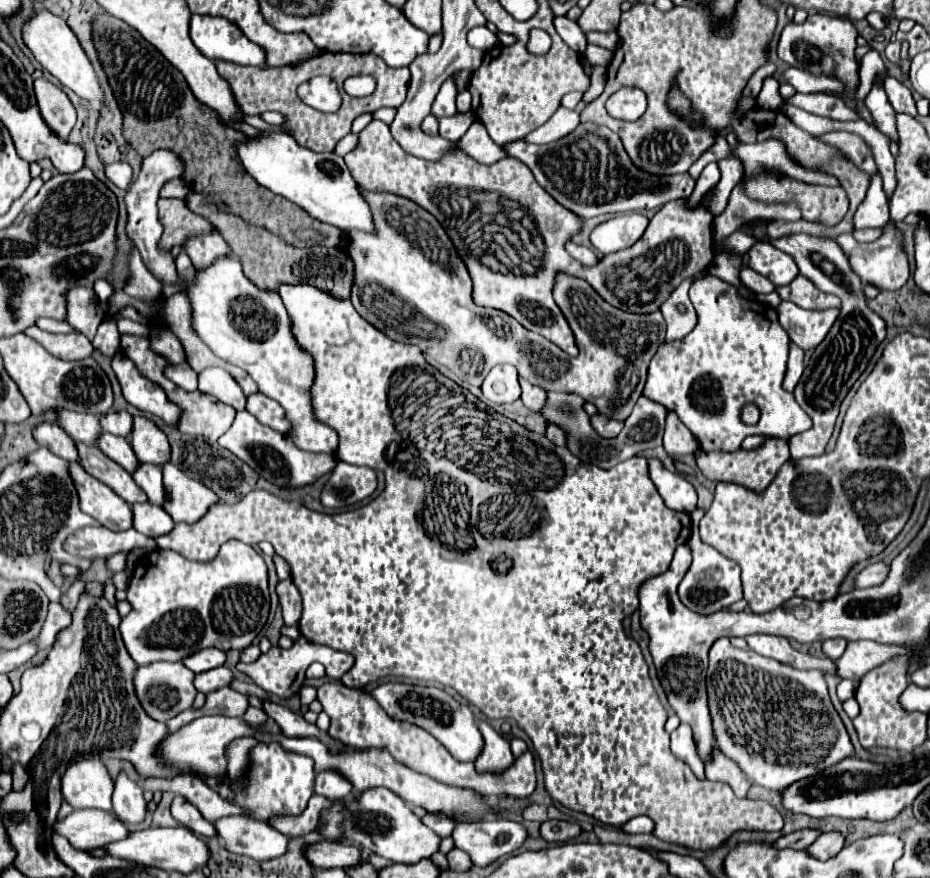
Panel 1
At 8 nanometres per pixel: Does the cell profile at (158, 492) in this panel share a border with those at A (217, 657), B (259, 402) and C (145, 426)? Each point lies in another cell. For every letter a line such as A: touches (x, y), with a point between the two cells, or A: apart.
A: apart
B: apart
C: touches (152, 464)

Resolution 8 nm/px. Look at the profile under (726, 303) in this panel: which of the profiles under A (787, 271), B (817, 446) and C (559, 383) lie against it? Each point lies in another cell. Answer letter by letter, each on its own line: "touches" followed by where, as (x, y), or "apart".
A: apart
B: touches (805, 412)
C: touches (649, 365)

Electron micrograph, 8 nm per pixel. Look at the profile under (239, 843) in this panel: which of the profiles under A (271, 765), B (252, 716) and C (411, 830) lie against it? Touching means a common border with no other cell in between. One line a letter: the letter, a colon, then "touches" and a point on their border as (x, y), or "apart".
A: touches (254, 819)
B: apart
C: apart

